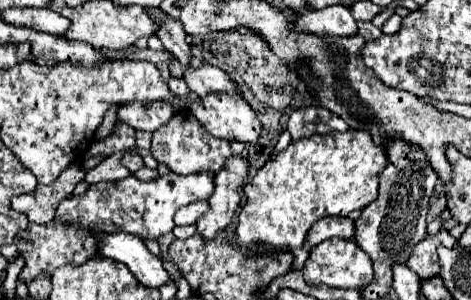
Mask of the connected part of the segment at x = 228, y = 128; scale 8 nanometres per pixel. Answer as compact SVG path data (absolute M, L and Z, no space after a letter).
M211 93L211 97L201 97L199 105L187 109L211 135L255 145L261 135L261 123L257 113L239 95Z

